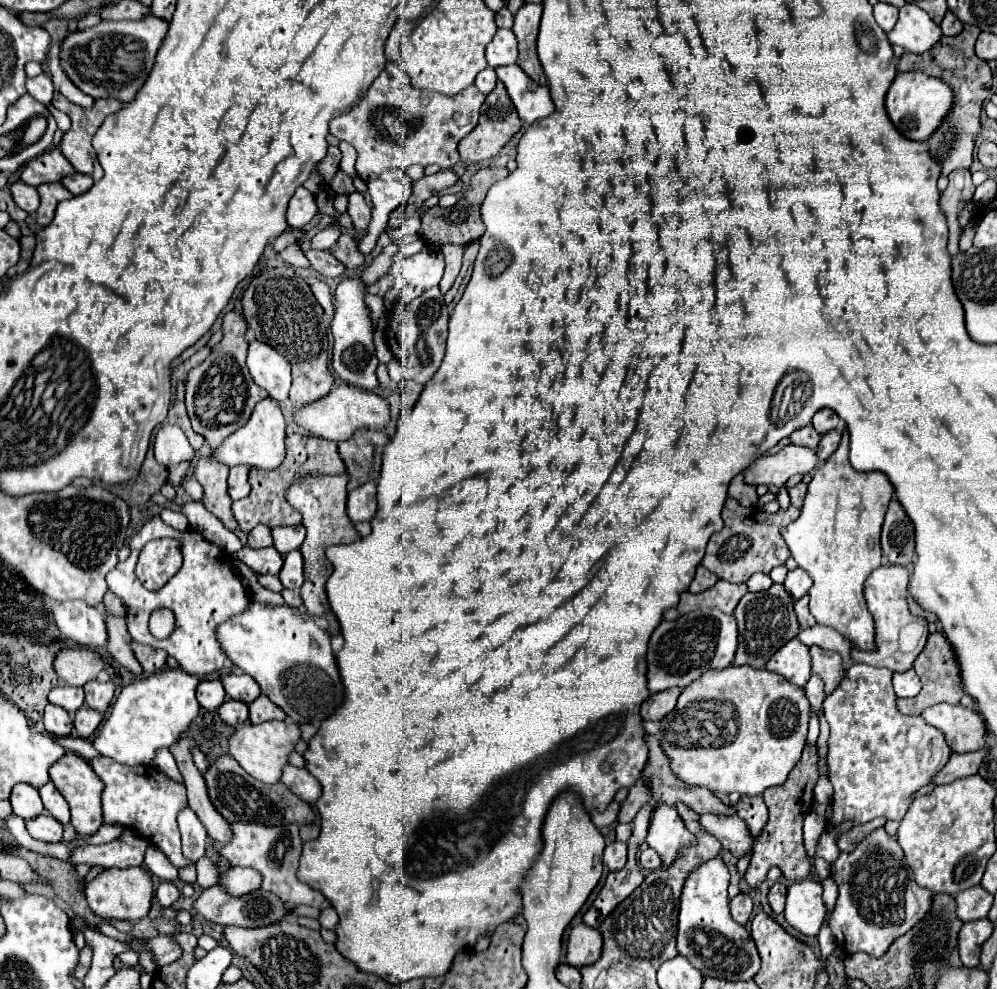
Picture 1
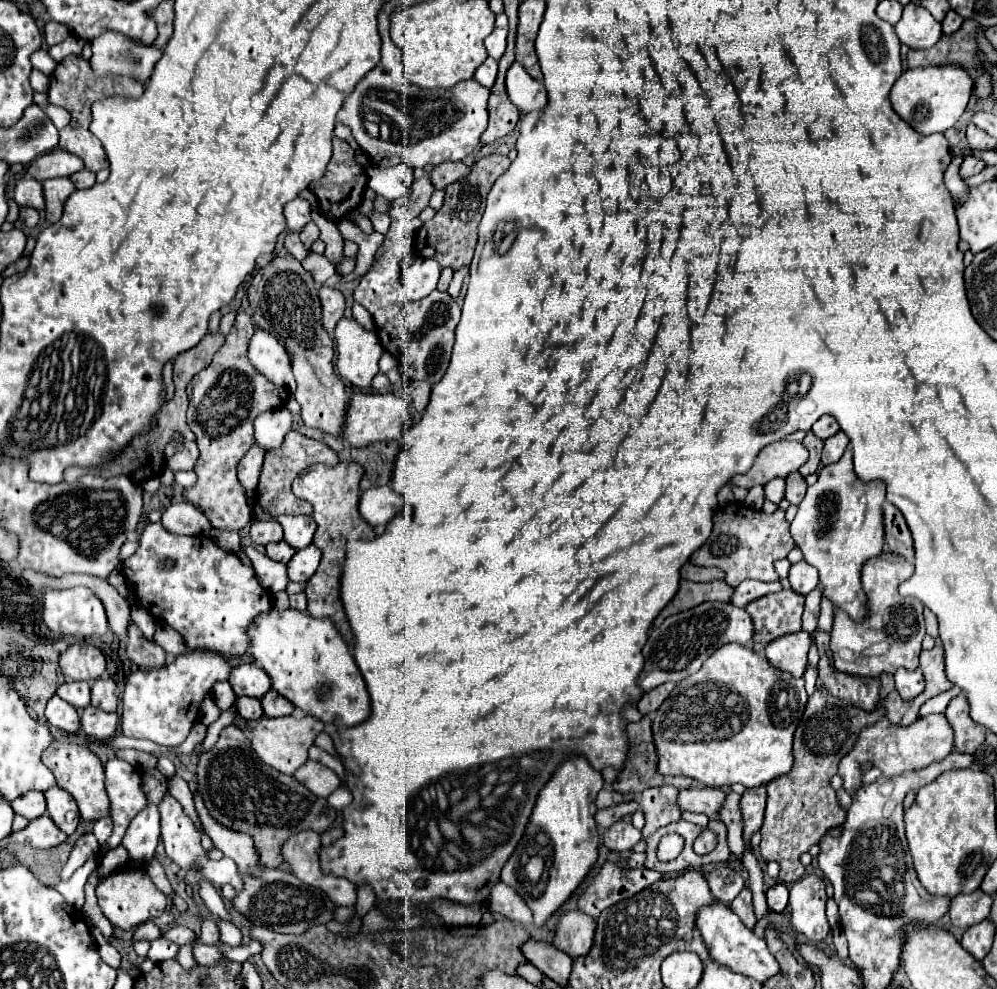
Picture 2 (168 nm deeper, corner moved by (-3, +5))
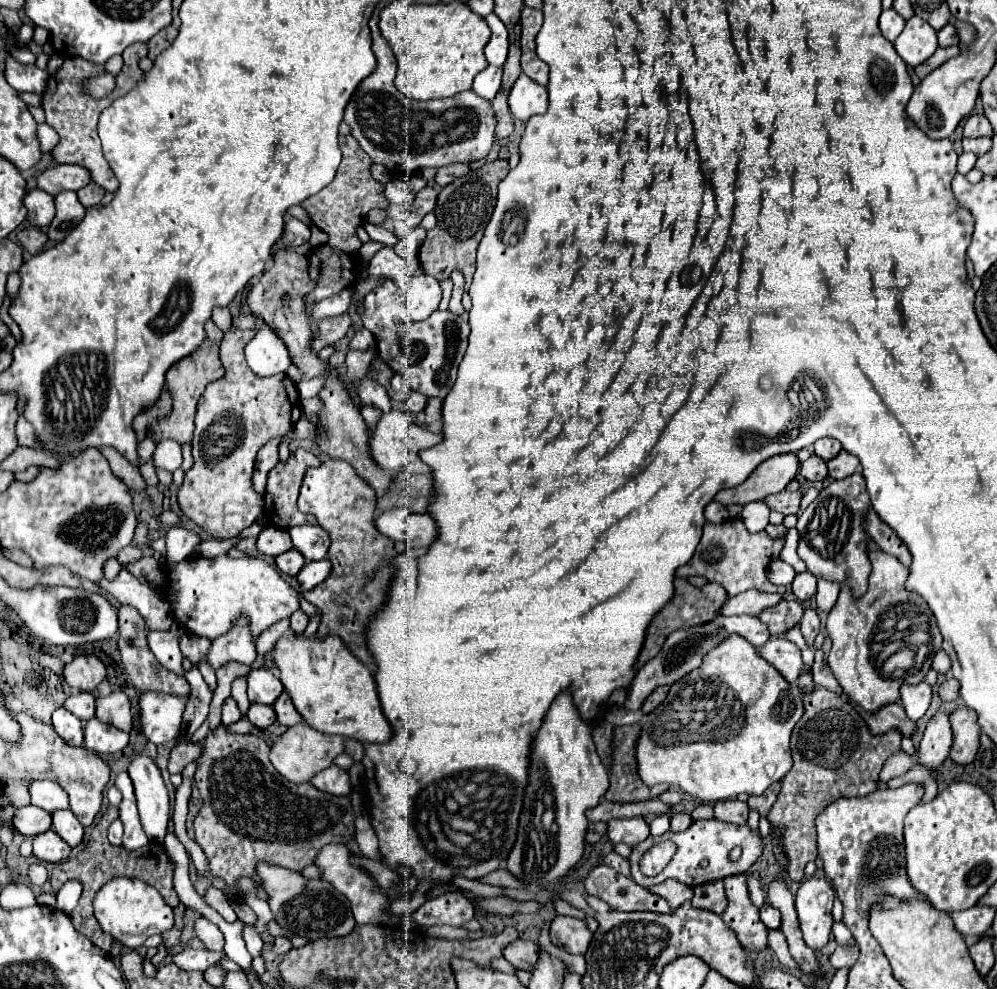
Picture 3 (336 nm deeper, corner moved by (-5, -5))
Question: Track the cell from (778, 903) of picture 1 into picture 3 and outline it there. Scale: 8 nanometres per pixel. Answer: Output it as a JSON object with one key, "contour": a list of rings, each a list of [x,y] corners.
{"contour":[[[769,905],[761,907],[761,921],[769,927],[769,929],[779,929],[781,925],[781,913]]]}

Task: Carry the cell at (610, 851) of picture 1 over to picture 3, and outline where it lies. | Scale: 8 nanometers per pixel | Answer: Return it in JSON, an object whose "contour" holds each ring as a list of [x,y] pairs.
{"contour":[[[643,817],[631,819],[611,819],[607,823],[607,835],[611,843],[635,845],[649,837],[649,823]]]}

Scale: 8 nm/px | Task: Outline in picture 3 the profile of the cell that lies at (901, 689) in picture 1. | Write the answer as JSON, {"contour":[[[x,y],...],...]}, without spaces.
{"contour":[[[921,681],[917,685],[901,687],[901,705],[905,707],[905,713],[909,715],[911,721],[919,721],[925,715],[927,707],[931,703],[931,695],[933,695],[933,691],[925,681]]]}

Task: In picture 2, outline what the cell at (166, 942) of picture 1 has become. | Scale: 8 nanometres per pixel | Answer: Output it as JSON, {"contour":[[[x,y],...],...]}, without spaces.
{"contour":[[[197,939],[191,943],[191,949],[193,949],[193,959],[195,959],[197,963],[203,963],[203,965],[213,965],[213,963],[217,963],[219,959],[223,959],[221,953],[217,951],[217,947],[207,947],[207,945],[199,943]]]}

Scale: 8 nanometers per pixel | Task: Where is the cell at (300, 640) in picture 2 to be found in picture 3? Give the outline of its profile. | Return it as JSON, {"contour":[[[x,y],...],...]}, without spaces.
{"contour":[[[335,635],[319,641],[317,637],[281,637],[273,651],[281,671],[285,691],[289,691],[297,711],[317,731],[345,735],[361,743],[387,743],[393,729],[383,715],[373,673],[337,639]]]}

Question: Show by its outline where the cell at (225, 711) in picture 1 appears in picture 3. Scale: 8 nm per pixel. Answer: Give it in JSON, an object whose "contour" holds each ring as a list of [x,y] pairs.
{"contour":[[[251,705],[247,711],[247,717],[259,729],[265,729],[277,721],[275,709],[271,705]]]}

